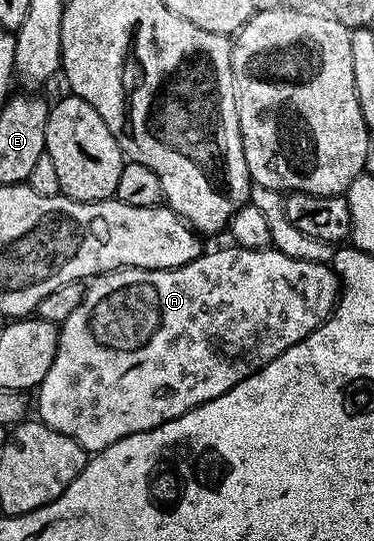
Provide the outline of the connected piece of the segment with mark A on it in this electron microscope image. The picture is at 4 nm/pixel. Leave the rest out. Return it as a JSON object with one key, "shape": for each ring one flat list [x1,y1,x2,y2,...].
{"shape":[[270,246,251,250,250,248,221,248,218,252,206,251,178,268,117,268,114,272,105,272,102,276,94,276,85,284,85,293,71,313,71,318,59,325,55,362,51,362,51,370,47,370,47,378,43,378,40,388,36,389,37,412,42,424,59,434,67,434,86,453,96,454,107,446,127,438,131,434,150,432,168,420,179,418,195,406,207,402,211,398,219,398,231,386,243,382,251,374,255,374,267,362,279,358,283,350,303,342,321,324,325,323,337,306,339,295,339,277,329,264,319,262,303,262,299,258,287,258,287,254,278,252]]}

